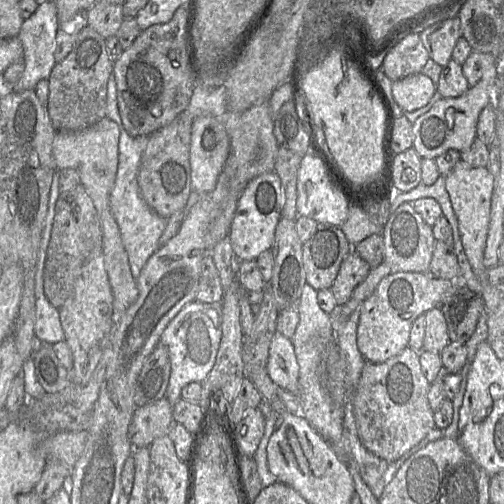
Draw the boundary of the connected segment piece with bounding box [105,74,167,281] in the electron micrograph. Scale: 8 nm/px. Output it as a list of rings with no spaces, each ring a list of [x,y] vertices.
[[[113,74],[109,76],[109,79],[105,116],[115,122],[119,129],[118,165],[115,182],[110,193],[110,209],[119,227],[121,239],[128,255],[131,274],[136,281],[147,260],[159,248],[159,239],[165,229],[167,219],[159,216],[147,205],[138,185],[141,157],[147,146],[149,136],[132,137],[126,132],[118,112],[116,82]]]

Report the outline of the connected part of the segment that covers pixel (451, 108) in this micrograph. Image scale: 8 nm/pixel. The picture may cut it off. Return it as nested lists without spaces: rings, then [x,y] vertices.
[[[480,80],[475,86],[458,97],[441,98],[429,111],[412,123],[413,148],[421,158],[435,159],[449,149],[464,152],[476,137],[476,126],[480,112],[496,99],[497,81]]]

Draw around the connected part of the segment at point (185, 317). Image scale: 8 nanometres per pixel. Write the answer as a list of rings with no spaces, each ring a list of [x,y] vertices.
[[[192,301],[185,304],[169,322],[160,337],[168,349],[171,372],[165,397],[174,405],[181,398],[182,388],[190,382],[202,383],[214,366],[222,331],[221,303]]]

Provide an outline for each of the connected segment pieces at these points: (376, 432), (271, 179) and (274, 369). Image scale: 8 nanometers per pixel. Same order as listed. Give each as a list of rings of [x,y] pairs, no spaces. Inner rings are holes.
[[[406,347],[398,355],[383,363],[366,361],[352,395],[357,433],[363,446],[371,453],[390,463],[399,459],[417,445],[436,427],[434,411],[430,408],[427,398],[429,388],[430,383],[421,370],[419,352],[410,347]]]
[[[275,171],[260,174],[250,180],[240,193],[236,210],[228,231],[233,255],[238,261],[256,260],[264,251],[270,250],[274,233],[283,207],[283,190]]]
[[[275,332],[269,346],[266,369],[277,386],[298,397],[299,365],[291,339]]]

